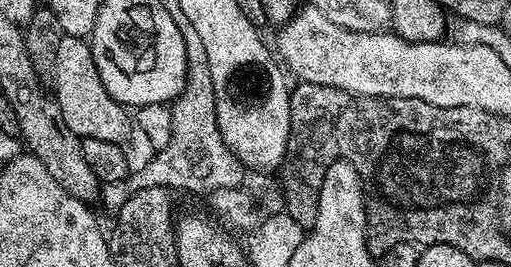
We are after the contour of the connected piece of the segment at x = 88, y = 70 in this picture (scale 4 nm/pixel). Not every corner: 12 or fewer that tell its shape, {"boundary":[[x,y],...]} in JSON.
{"boundary":[[64,35],[52,90],[80,139],[127,144],[135,127],[105,89],[88,40]]}

